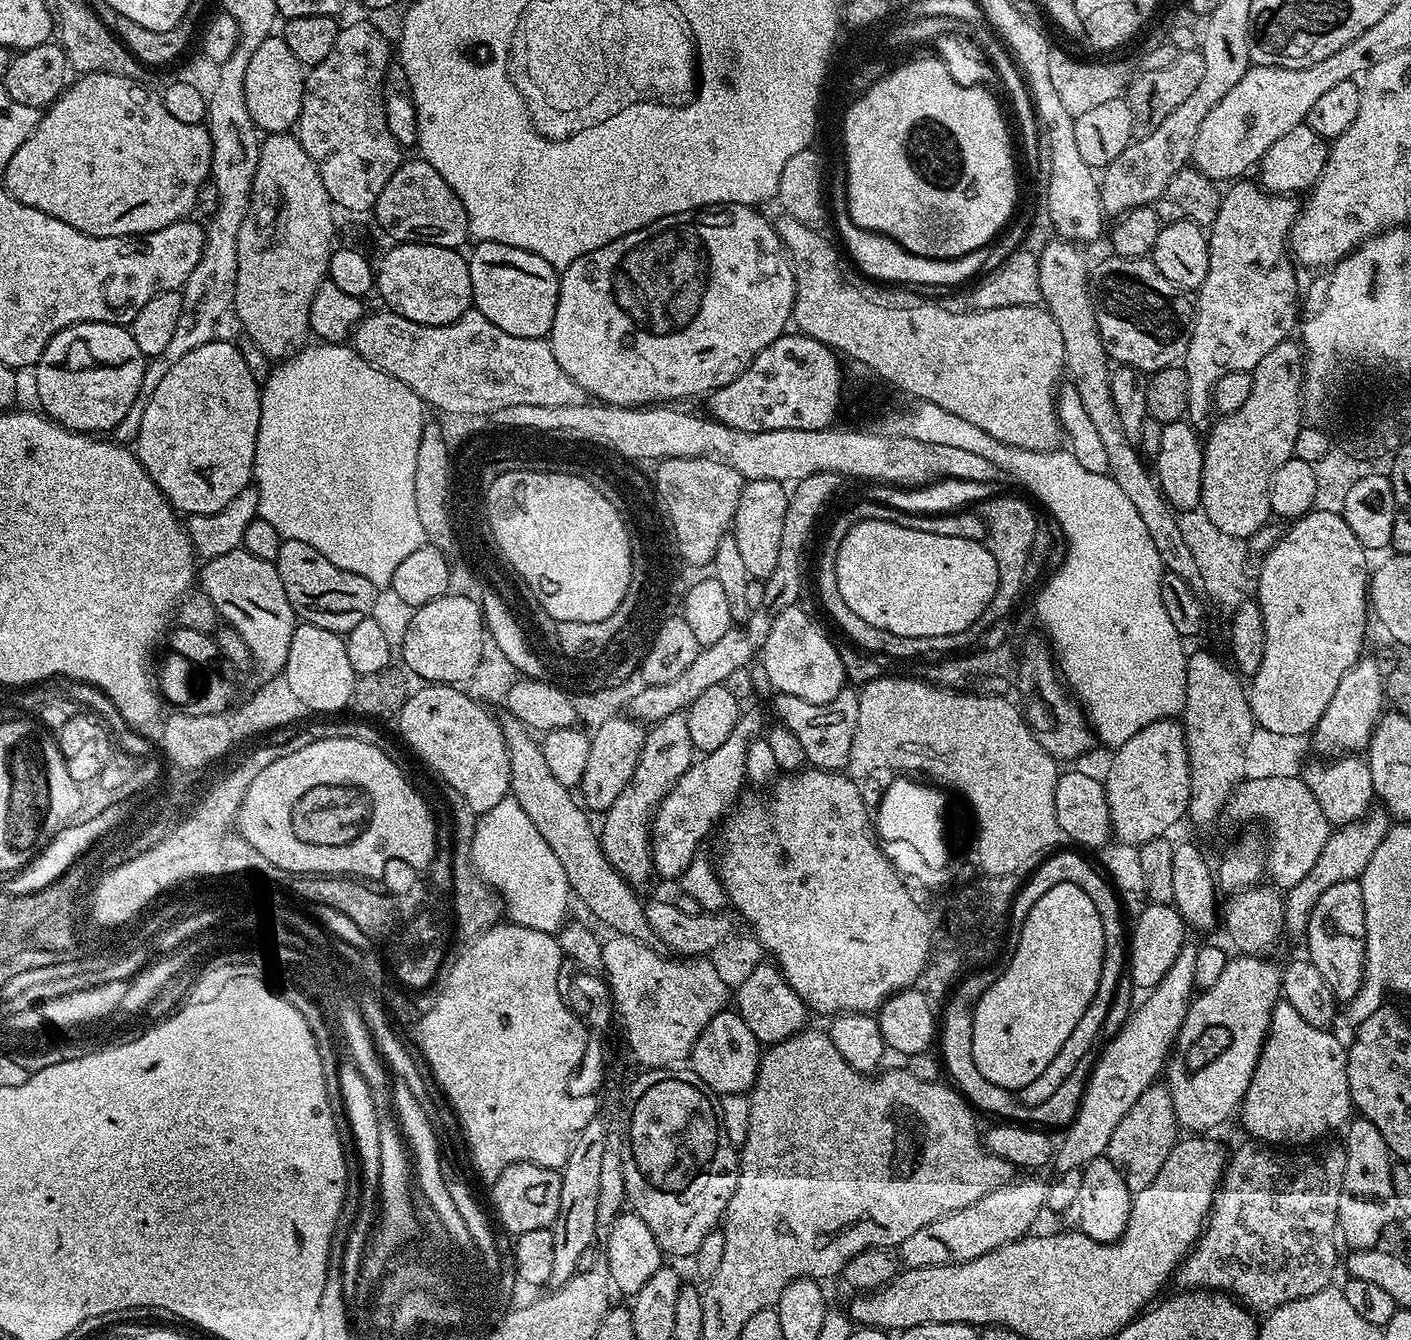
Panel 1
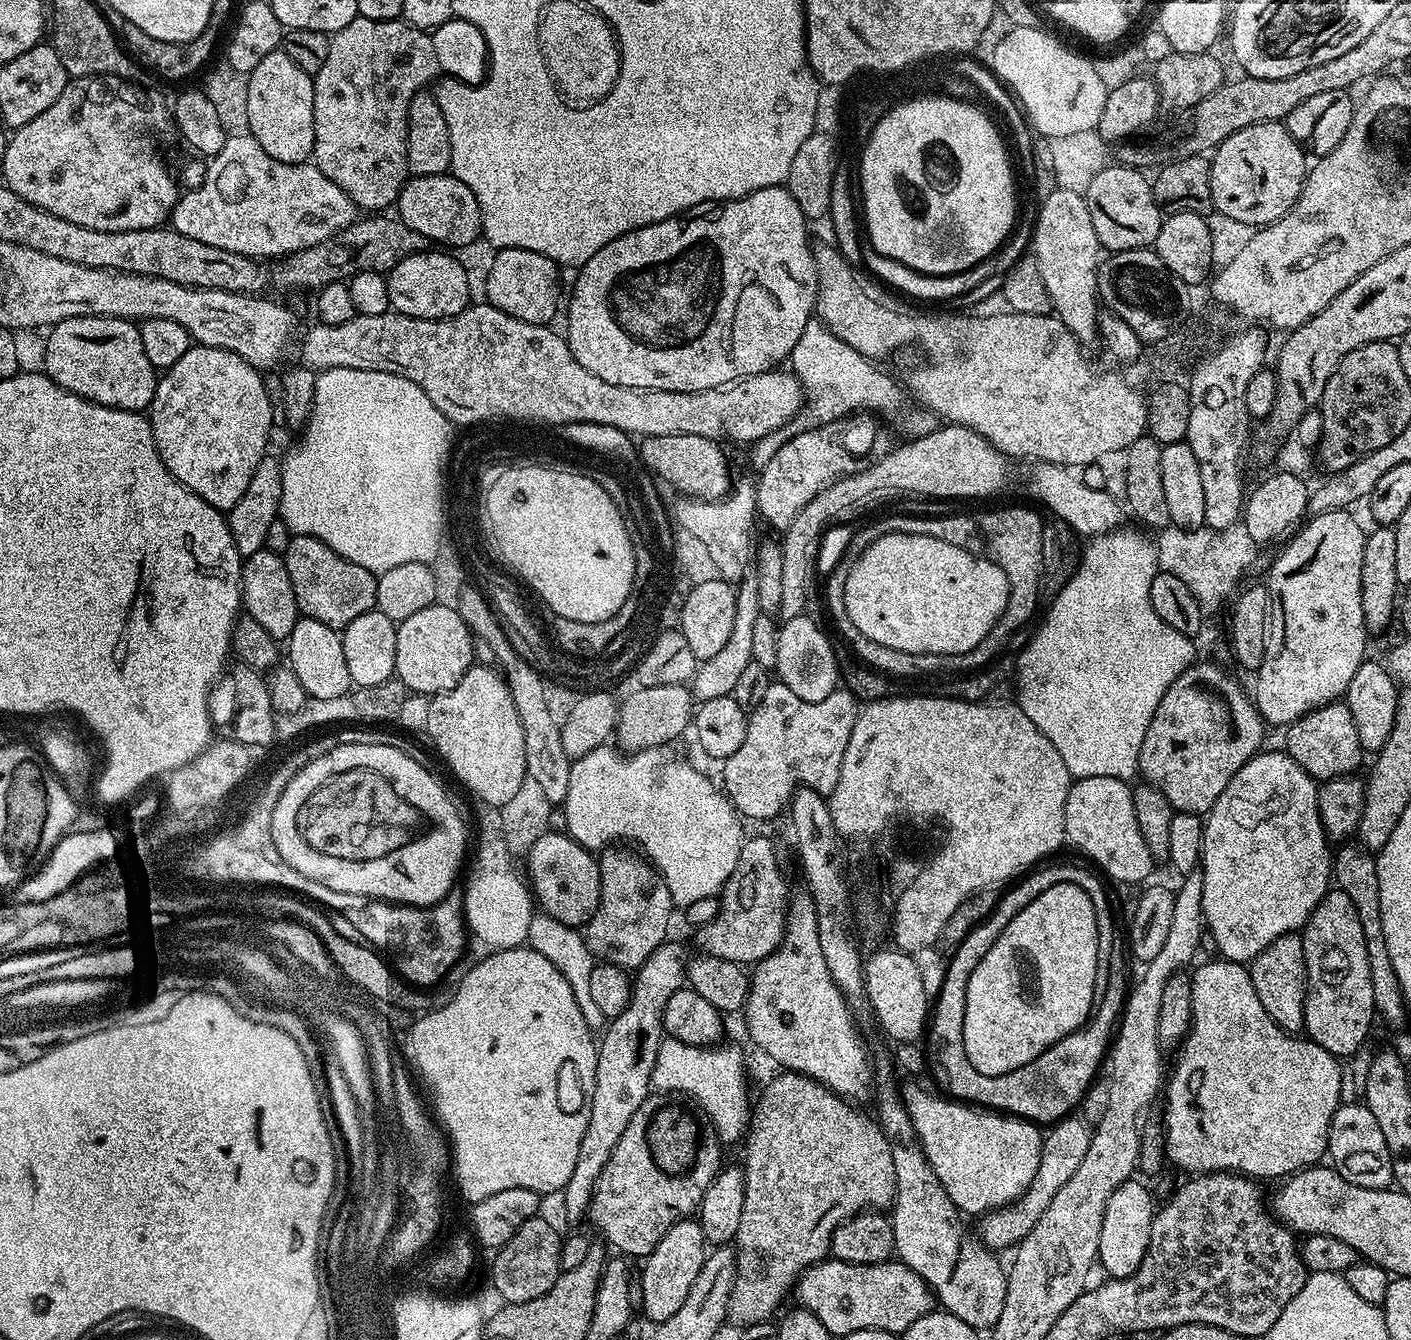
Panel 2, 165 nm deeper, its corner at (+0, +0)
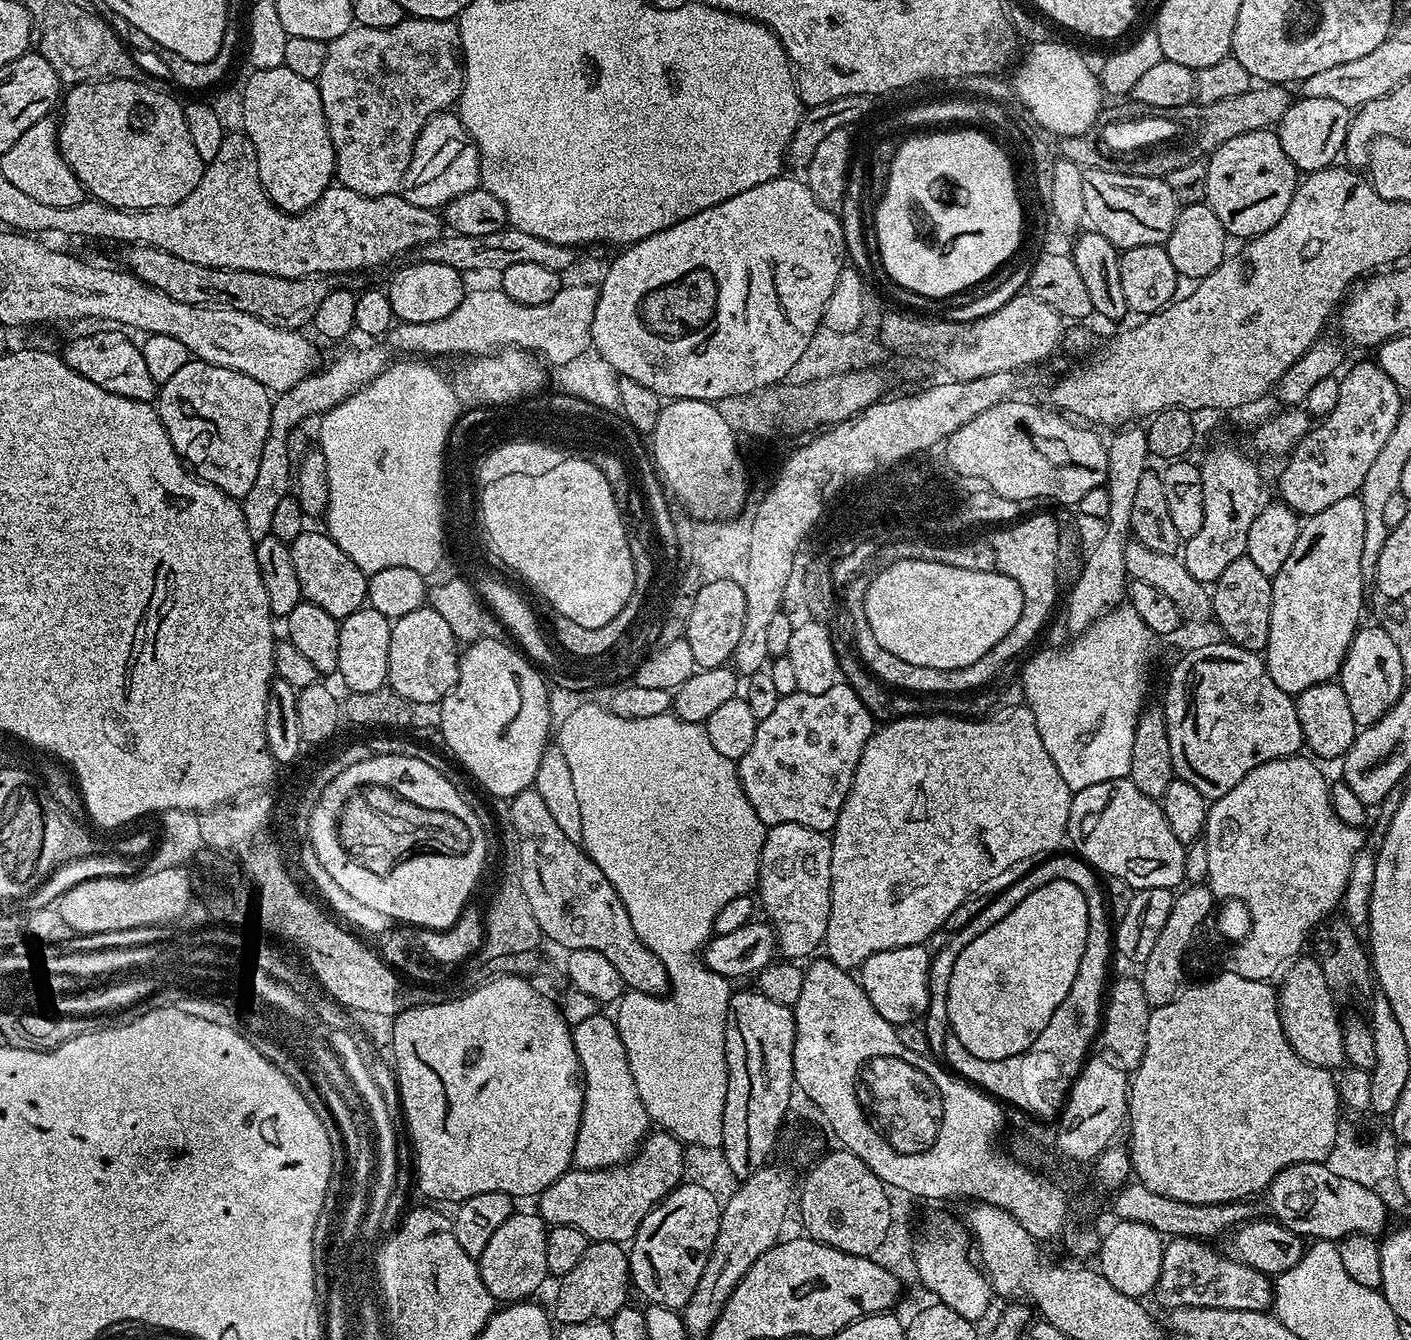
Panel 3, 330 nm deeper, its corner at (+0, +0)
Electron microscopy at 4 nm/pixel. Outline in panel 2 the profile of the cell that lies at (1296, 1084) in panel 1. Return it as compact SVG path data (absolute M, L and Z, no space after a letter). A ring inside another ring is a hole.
M1216 958L1209 964L1201 966L1197 972L1191 973L1192 977L1192 1024L1188 1027L1186 1035L1183 1037L1182 1043L1179 1045L1178 1051L1175 1053L1176 1065L1171 1065L1170 1071L1166 1076L1166 1087L1162 1092L1162 1104L1164 1100L1164 1128L1162 1132L1162 1139L1164 1141L1164 1150L1166 1153L1166 1160L1169 1165L1173 1164L1176 1168L1181 1168L1182 1171L1188 1172L1187 1174L1207 1174L1209 1172L1234 1172L1241 1176L1249 1178L1255 1178L1257 1181L1265 1182L1264 1180L1272 1180L1275 1176L1279 1178L1287 1178L1300 1171L1301 1168L1311 1168L1319 1165L1321 1161L1325 1159L1328 1152L1328 1132L1331 1130L1331 1120L1333 1114L1335 1114L1338 1107L1342 1103L1342 1097L1340 1097L1340 1064L1341 1061L1337 1057L1332 1056L1330 1053L1323 1049L1321 1045L1318 1045L1309 1038L1302 1038L1299 1035L1285 1032L1283 1028L1279 1028L1277 1024L1270 1018L1270 1014L1266 1014L1266 1010L1262 1006L1262 1002L1258 1002L1258 994L1254 990L1254 982L1252 981L1252 973L1243 963L1236 963L1234 961L1225 960L1223 958Z

